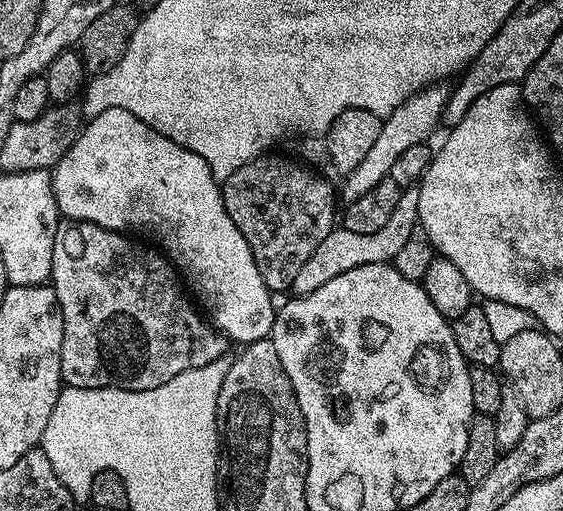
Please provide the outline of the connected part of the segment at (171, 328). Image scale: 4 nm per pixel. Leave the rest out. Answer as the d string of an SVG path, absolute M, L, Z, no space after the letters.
M72 222L57 229L49 285L55 290L63 318L61 373L66 386L116 387L126 391L157 389L157 385L165 385L177 373L185 373L185 369L209 365L209 361L228 354L227 336L216 331L193 302L175 264L154 246L142 247L134 243L139 241L127 238L131 237L122 231L110 231L92 223Z

